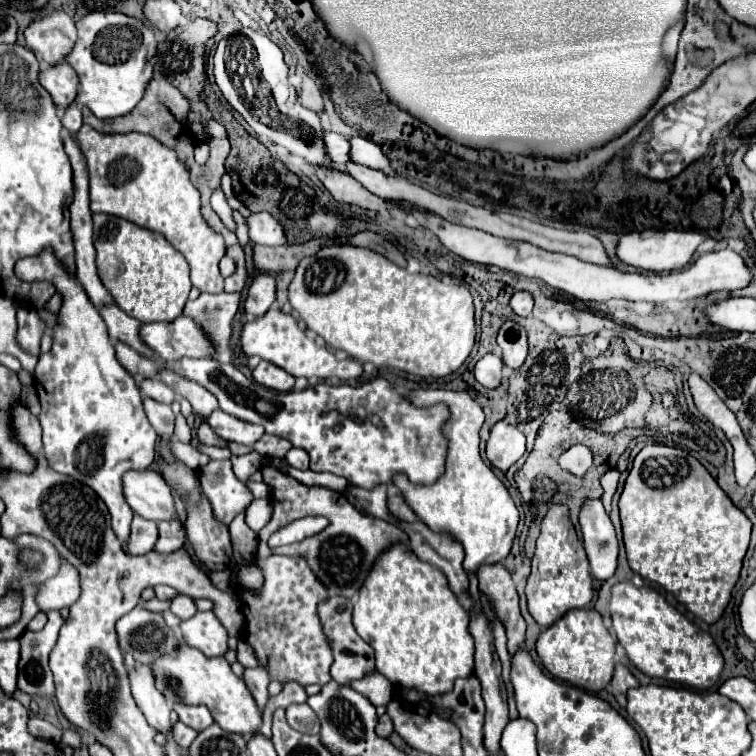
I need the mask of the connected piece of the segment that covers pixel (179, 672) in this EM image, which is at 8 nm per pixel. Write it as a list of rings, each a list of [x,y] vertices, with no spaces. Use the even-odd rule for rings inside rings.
[[[181,642],[181,648],[177,648],[175,656],[161,656],[157,664],[153,664],[153,672],[155,684],[169,704],[175,704],[175,700],[183,700],[185,704],[205,704],[215,724],[219,724],[225,732],[247,738],[259,732],[263,724],[261,710],[243,680],[231,672],[231,666],[225,658],[207,658],[199,650],[187,648],[187,644]]]

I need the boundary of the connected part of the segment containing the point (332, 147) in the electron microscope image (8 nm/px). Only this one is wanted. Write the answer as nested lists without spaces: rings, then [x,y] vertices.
[[[329,128],[325,130],[325,146],[327,154],[333,158],[333,162],[343,168],[347,162],[351,162],[351,144],[337,134],[333,134]]]

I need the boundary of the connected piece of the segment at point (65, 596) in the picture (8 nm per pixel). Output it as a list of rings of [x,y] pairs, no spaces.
[[[61,558],[61,568],[57,576],[39,584],[37,588],[37,606],[45,610],[69,608],[79,598],[79,572],[65,558]]]

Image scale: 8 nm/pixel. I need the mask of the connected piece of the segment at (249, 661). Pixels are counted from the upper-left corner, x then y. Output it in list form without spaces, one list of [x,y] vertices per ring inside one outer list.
[[[239,640],[237,660],[239,660],[243,666],[257,666],[257,660],[255,660],[255,654],[253,654],[251,646],[249,646],[249,644],[245,644],[243,640]]]

